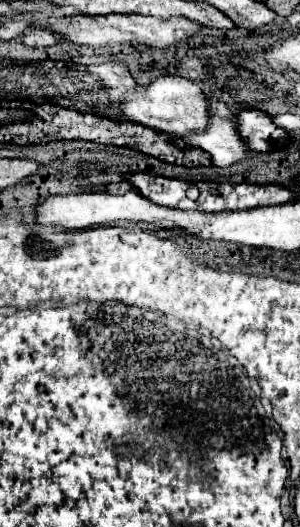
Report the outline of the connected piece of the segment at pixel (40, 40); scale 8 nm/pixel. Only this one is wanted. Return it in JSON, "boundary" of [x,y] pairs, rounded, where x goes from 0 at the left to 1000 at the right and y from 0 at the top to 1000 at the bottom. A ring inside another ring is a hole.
{"boundary":[[[117,53],[117,57],[97,57],[77,72],[70,72],[70,83],[77,87],[97,87],[97,91],[157,91],[157,87],[177,87],[183,80],[197,80],[203,72],[183,68],[177,61],[163,57],[143,57],[143,53]]]}

